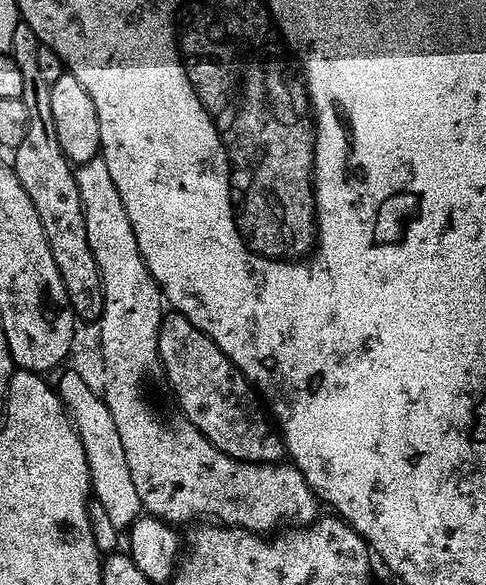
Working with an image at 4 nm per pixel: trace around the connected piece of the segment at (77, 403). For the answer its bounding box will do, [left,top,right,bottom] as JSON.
[54,369,142,531]

